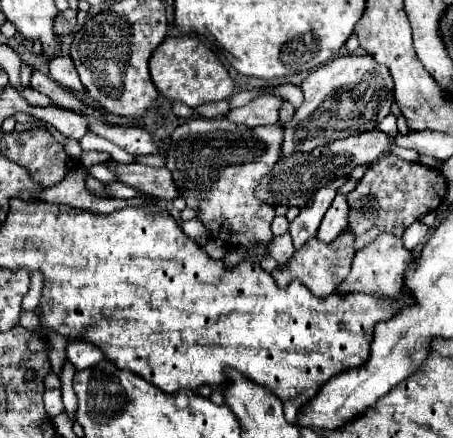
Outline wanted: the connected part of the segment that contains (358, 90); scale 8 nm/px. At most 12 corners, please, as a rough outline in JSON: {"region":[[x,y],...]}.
{"region":[[371,53],[301,83],[285,157],[377,127],[393,79]]}

